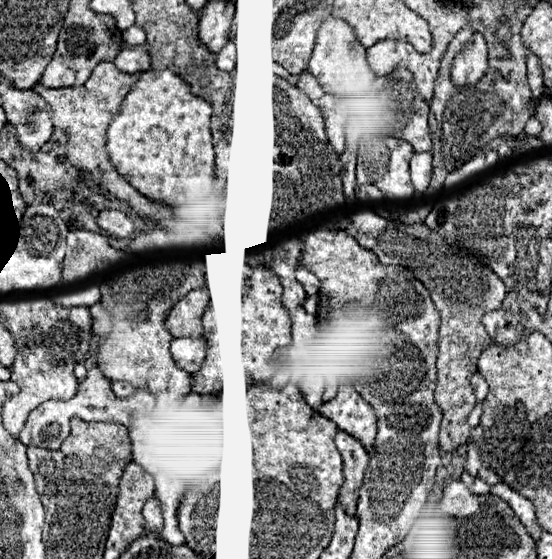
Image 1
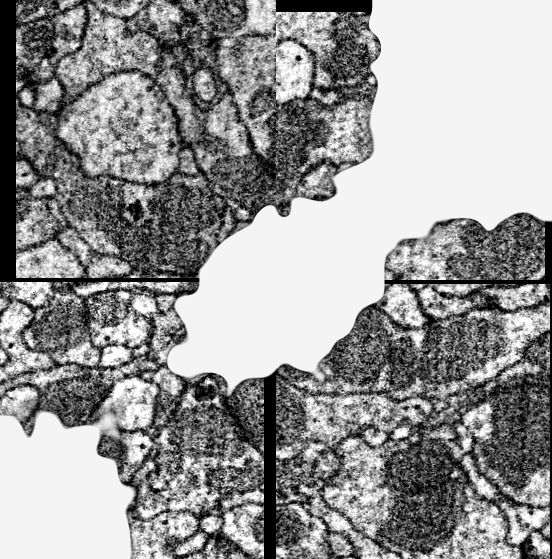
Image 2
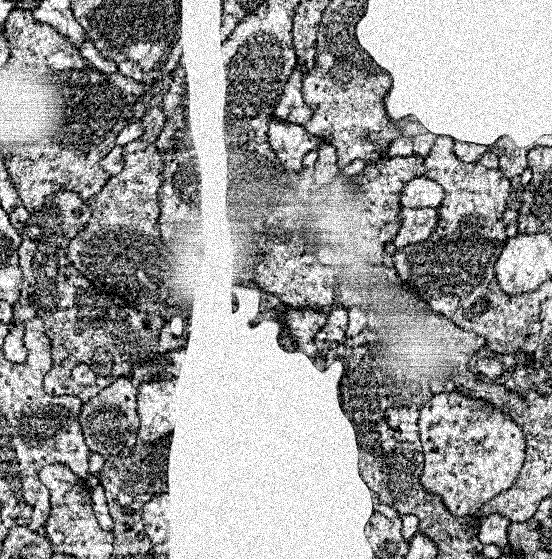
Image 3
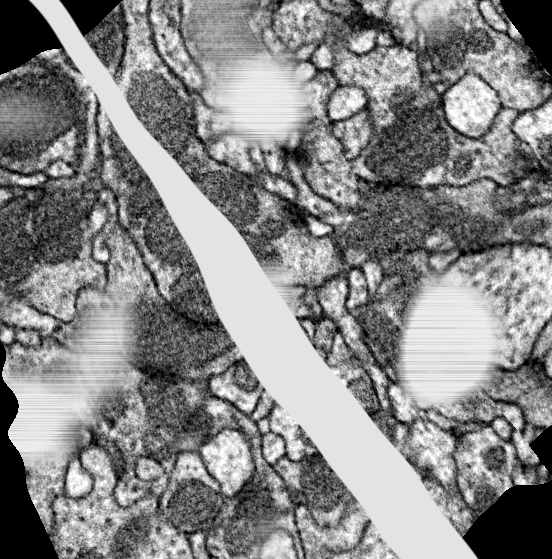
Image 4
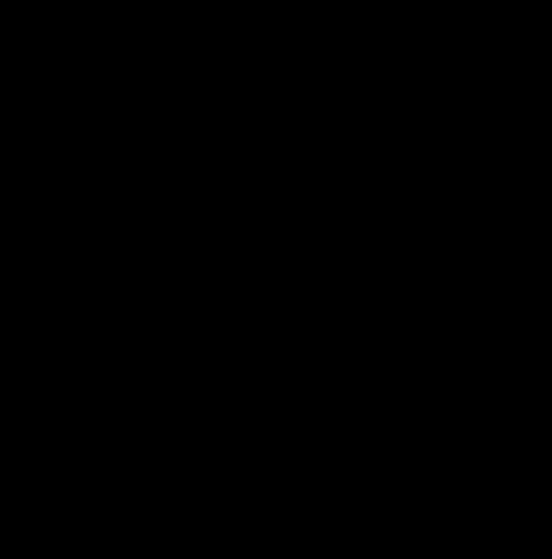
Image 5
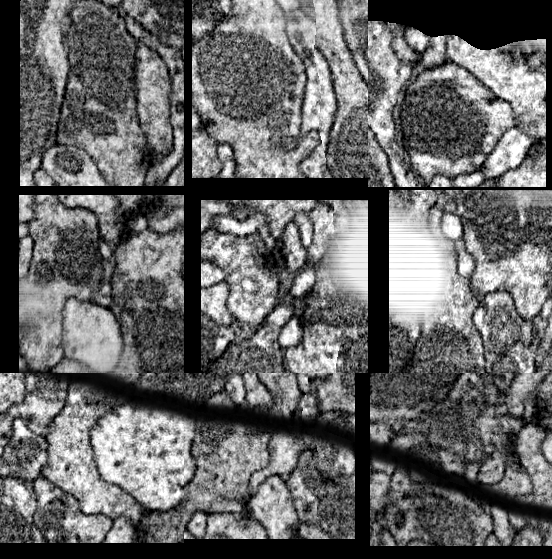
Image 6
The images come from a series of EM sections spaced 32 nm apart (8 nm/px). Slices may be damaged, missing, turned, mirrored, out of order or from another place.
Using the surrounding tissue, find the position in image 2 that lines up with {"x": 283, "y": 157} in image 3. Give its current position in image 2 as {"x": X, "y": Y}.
{"x": 383, "y": 307}

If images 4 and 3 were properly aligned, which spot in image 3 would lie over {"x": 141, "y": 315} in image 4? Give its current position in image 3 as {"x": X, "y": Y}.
{"x": 118, "y": 237}

